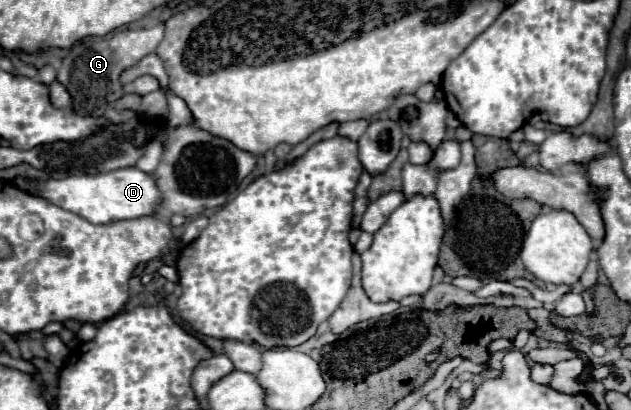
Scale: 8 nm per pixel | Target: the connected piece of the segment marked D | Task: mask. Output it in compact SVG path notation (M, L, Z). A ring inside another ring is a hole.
M136 167L118 169L100 175L72 175L66 179L50 179L48 183L38 185L34 189L50 203L66 211L72 211L90 223L102 223L102 225L154 215L158 207L158 185L154 185L154 177L150 177L150 173L144 173Z

